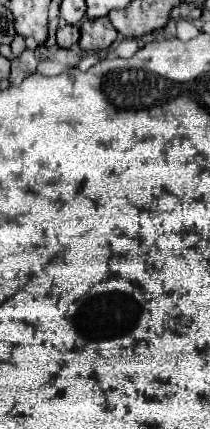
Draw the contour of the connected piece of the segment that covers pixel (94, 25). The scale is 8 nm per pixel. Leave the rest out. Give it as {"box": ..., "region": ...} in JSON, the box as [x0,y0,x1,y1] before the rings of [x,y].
{"box":[79,18,117,52],"region":[[[97,18],[97,20],[85,20],[81,24],[81,40],[79,46],[85,52],[99,52],[99,50],[107,50],[115,38],[117,38],[117,30],[113,28],[113,24],[109,22],[109,18]]]}

